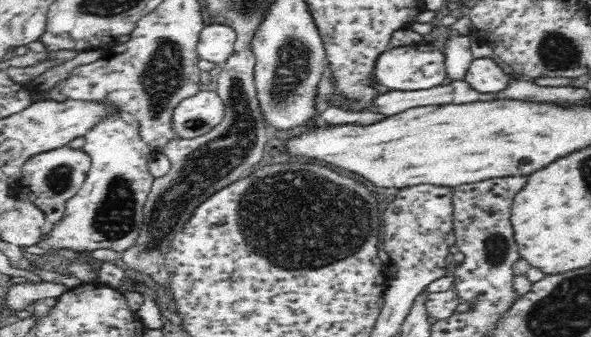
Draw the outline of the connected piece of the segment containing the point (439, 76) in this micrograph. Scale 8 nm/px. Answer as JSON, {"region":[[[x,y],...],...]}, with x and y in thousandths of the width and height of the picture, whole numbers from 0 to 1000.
{"region":[[[721,125],[660,142],[638,178],[636,231],[663,270],[733,264],[755,237],[751,157]]]}

